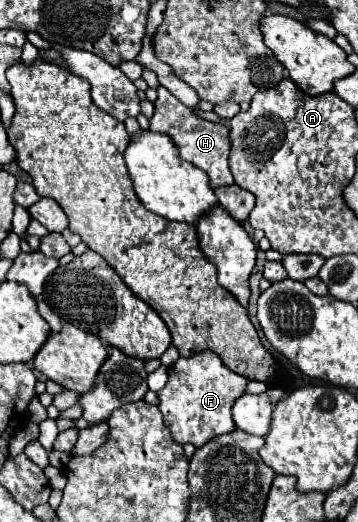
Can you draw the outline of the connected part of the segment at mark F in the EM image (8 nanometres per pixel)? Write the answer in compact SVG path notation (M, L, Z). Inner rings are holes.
M211 351L181 357L169 369L167 385L157 393L159 411L163 413L165 425L171 431L171 439L179 445L191 443L195 447L203 447L209 439L219 437L223 433L231 433L235 429L231 407L235 399L245 393L245 387L247 379L225 367L223 361Z

